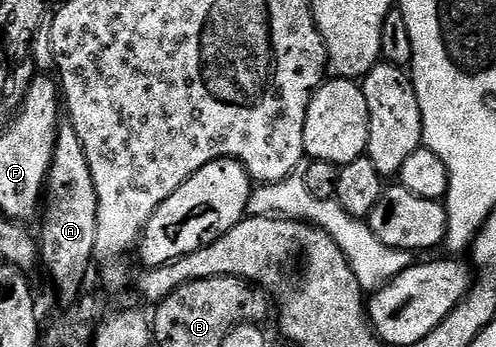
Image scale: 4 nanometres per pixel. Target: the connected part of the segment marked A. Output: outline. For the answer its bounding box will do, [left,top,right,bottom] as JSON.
[40,123,96,303]

